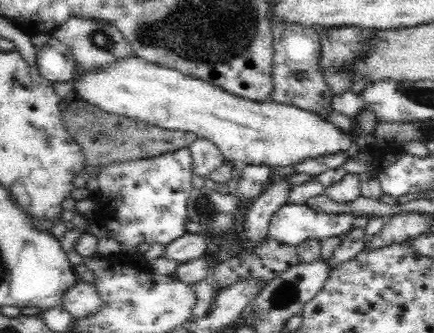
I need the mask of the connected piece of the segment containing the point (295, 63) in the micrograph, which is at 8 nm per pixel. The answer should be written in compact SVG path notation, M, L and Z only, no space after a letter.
M280 23L272 24L272 36L275 52L272 64L274 92L270 94L272 102L302 108L327 119L333 110L333 94L320 70L322 36L312 26Z

